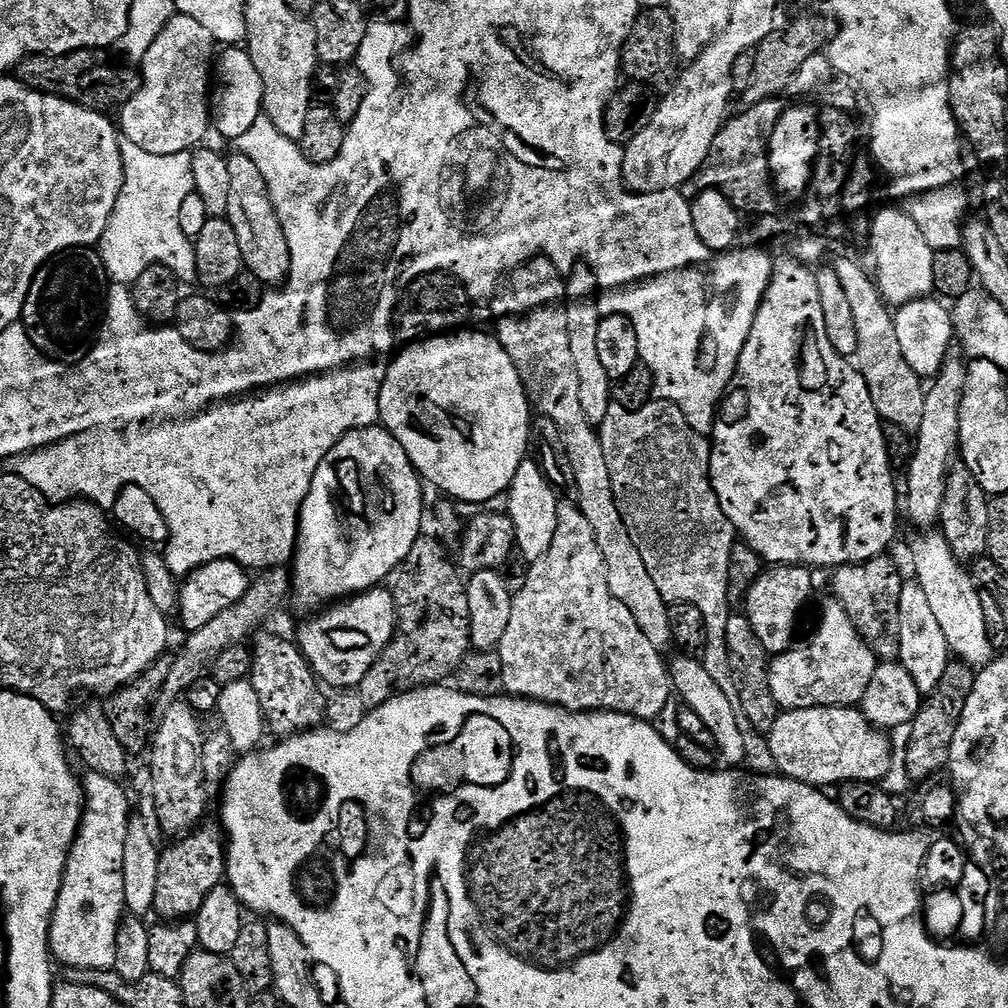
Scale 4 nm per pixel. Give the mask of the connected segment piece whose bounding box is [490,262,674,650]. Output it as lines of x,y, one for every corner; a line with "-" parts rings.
529,262
511,273
490,304
493,314
497,316
494,335
500,341
500,345
508,351
514,366
520,372
524,388
528,391
529,401
534,405
535,411
539,415
541,412
548,419
545,421
559,428
560,435
564,437
564,445
570,454
570,466
574,466
574,482
576,483
574,500
598,538
598,550
602,550
610,590
625,604
630,614
634,614
638,626
646,634
646,638
650,638
653,646
667,650
674,644
668,613
670,606
662,598
662,594
658,594
658,586
654,586
654,578
650,578
650,570
646,570
646,562
642,562
642,554
638,554
638,546
632,541
631,531
620,516
610,482
610,466
606,466
606,454
602,454
602,442
597,429
589,422
582,410
580,379
578,370
574,366
574,354
570,354
570,334
566,330
566,314
564,313
566,280
557,272
557,268
550,262

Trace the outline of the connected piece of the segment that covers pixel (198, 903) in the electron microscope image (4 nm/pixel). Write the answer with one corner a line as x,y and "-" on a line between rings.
205,823
187,836
177,839
160,853
158,894
154,894
154,912
161,921
179,922
195,917
214,886
225,883
228,871
226,840
215,823

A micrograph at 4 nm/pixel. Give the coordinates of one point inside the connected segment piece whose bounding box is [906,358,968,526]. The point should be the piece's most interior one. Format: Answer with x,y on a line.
938,438

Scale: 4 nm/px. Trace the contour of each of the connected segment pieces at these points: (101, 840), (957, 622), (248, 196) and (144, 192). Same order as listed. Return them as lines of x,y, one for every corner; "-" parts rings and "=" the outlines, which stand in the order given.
89,771
88,777
83,777
82,791
86,801
84,806
84,816
80,819
80,831
76,833
76,843
72,845
72,851
68,853
68,867
64,874
64,881
60,887
60,898
56,903
56,909
52,915
52,928
48,932
50,941
51,955
56,955
62,963
68,964
69,969
74,968
89,968
90,970
102,970
107,968
109,970
116,967
116,939
118,938
118,930
120,929
120,922
126,915
124,907
124,879
122,878
122,856
124,854
124,847
126,846
126,834
128,833
128,822
130,813
128,813
128,798
124,794
124,788
119,779
115,776
107,776
98,772
=
938,530
927,532
930,533
914,546
915,579
926,590
926,598
946,634
951,655
973,666
989,664
994,659
994,645
986,630
986,614
982,614
981,589
971,571
957,559
944,534
=
229,155
227,161
230,166
230,206
226,219
234,226
234,234
238,234
245,269
254,273
265,286
283,285
292,268
292,258
266,178
262,178
262,170
258,170
258,166
246,156
=
121,139
120,149
123,158
123,190
98,245
109,281
116,283
117,280
120,284
131,286
145,270
150,270
150,266
156,264
174,270
181,282
197,281
195,243
183,233
179,225
179,211
196,188
192,152
150,154
125,139

